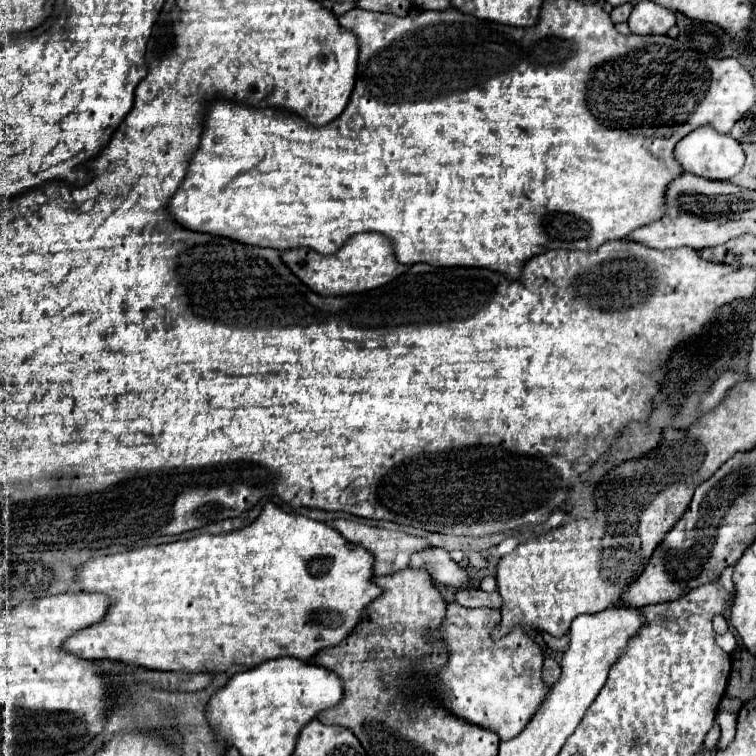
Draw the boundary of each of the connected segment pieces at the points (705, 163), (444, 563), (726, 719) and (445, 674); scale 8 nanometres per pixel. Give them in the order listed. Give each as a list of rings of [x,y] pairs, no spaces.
[[[701,126],[695,132],[687,134],[675,148],[675,156],[681,162],[685,172],[693,172],[699,174],[701,178],[709,178],[709,180],[731,180],[737,172],[741,172],[743,164],[745,164],[745,152],[741,148],[741,144],[731,138],[729,134],[719,134],[715,132],[711,126]]]
[[[429,548],[429,550],[423,550],[419,554],[413,554],[411,566],[427,570],[435,582],[439,582],[447,588],[465,590],[465,588],[475,584],[473,576],[463,566],[455,564],[449,558],[449,552],[445,552],[441,548]]]
[[[719,712],[717,714],[717,722],[721,726],[721,740],[717,744],[717,748],[727,748],[731,744],[731,740],[735,738],[735,726],[737,726],[737,720],[735,716],[731,716],[729,712]]]
[[[457,602],[449,604],[443,622],[449,662],[437,672],[439,680],[435,680],[435,686],[449,712],[453,710],[455,716],[493,730],[501,740],[511,740],[529,724],[549,688],[541,680],[541,648],[521,628],[515,628],[503,640],[493,642],[491,632],[497,624],[499,610],[495,608],[465,608]]]

